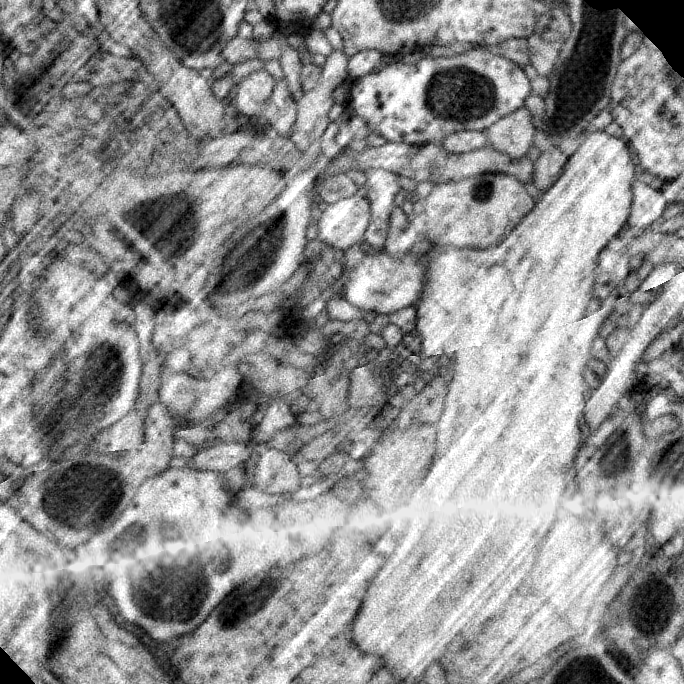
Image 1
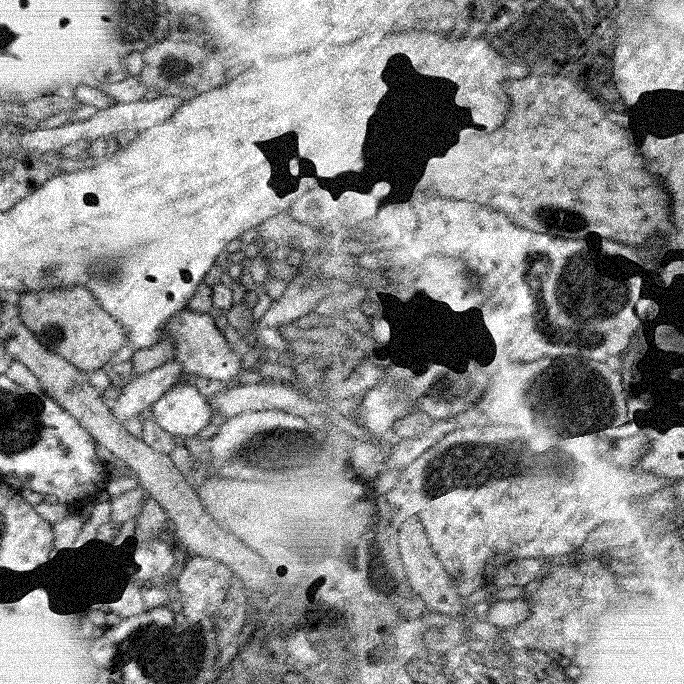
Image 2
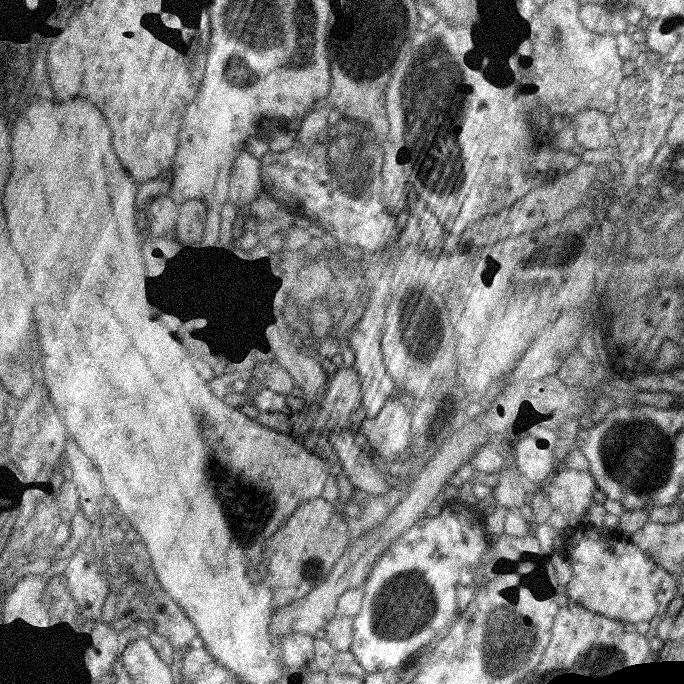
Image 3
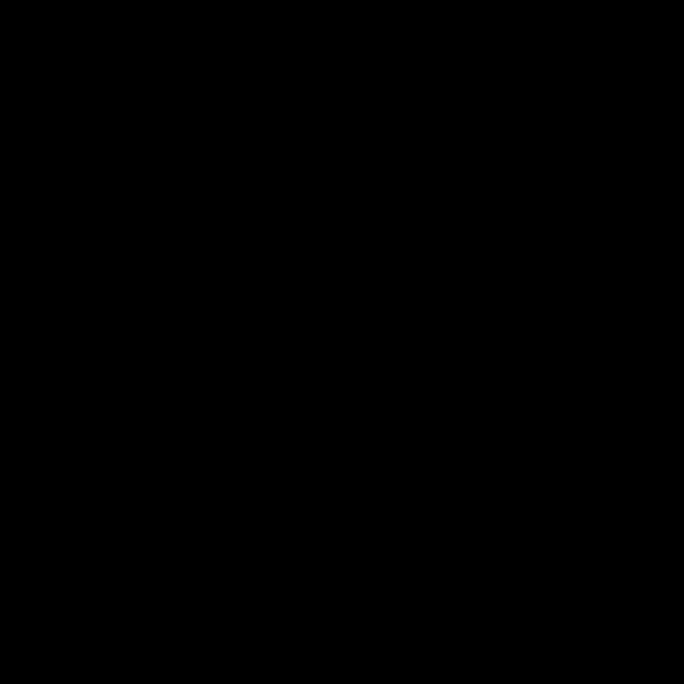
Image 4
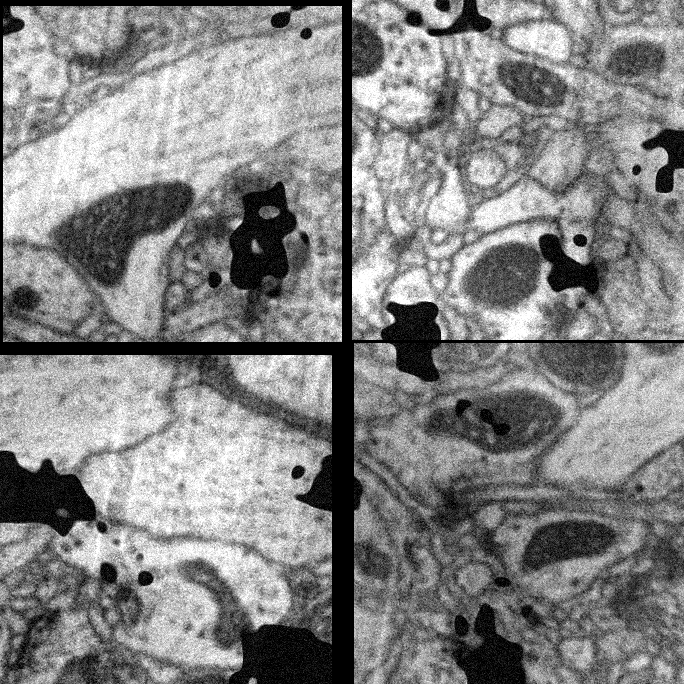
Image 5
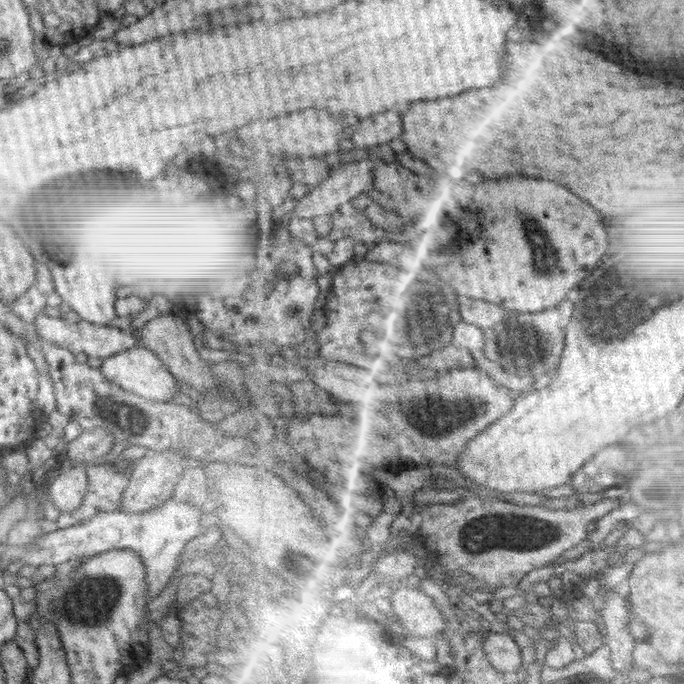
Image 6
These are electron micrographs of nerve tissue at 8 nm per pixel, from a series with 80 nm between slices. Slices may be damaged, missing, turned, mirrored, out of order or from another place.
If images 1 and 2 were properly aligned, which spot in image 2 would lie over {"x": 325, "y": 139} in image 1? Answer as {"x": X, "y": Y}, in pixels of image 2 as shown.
{"x": 132, "y": 484}

